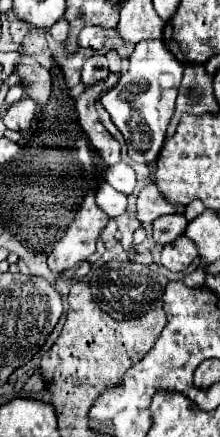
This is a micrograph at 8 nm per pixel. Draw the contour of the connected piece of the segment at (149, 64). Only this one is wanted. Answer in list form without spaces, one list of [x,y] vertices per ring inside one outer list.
[[[146,40],[134,48],[132,68],[110,88],[102,98],[102,106],[110,114],[116,128],[124,134],[128,154],[136,162],[152,162],[158,158],[158,152],[164,144],[168,122],[174,114],[176,92],[182,80],[184,64],[172,58],[172,52],[166,48],[164,40]]]

